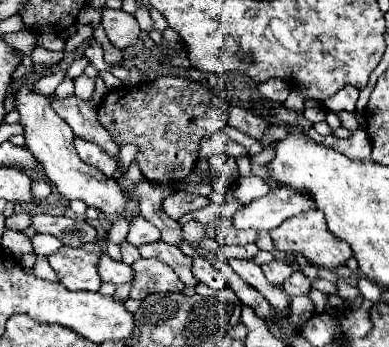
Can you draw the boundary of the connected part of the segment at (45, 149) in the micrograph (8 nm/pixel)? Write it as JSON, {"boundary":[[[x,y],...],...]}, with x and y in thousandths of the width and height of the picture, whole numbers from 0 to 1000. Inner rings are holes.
{"boundary":[[[64,239],[64,245],[54,245],[54,256],[44,268],[44,314],[54,326],[54,354],[64,366],[64,406],[69,406],[64,424],[95,452],[95,464],[105,470],[131,533],[147,539],[147,550],[172,579],[208,573],[229,597],[249,597],[290,643],[321,608],[337,614],[337,625],[347,625],[347,579],[311,585],[306,579],[306,533],[296,527],[296,516],[270,510],[260,493],[249,493],[249,481],[224,476],[219,464],[203,458],[193,418],[188,418],[193,383],[177,372],[177,360],[167,360],[167,349],[157,349],[157,337],[147,337],[147,326],[131,314],[121,280],[90,274],[75,256],[80,256],[80,239]]]}

